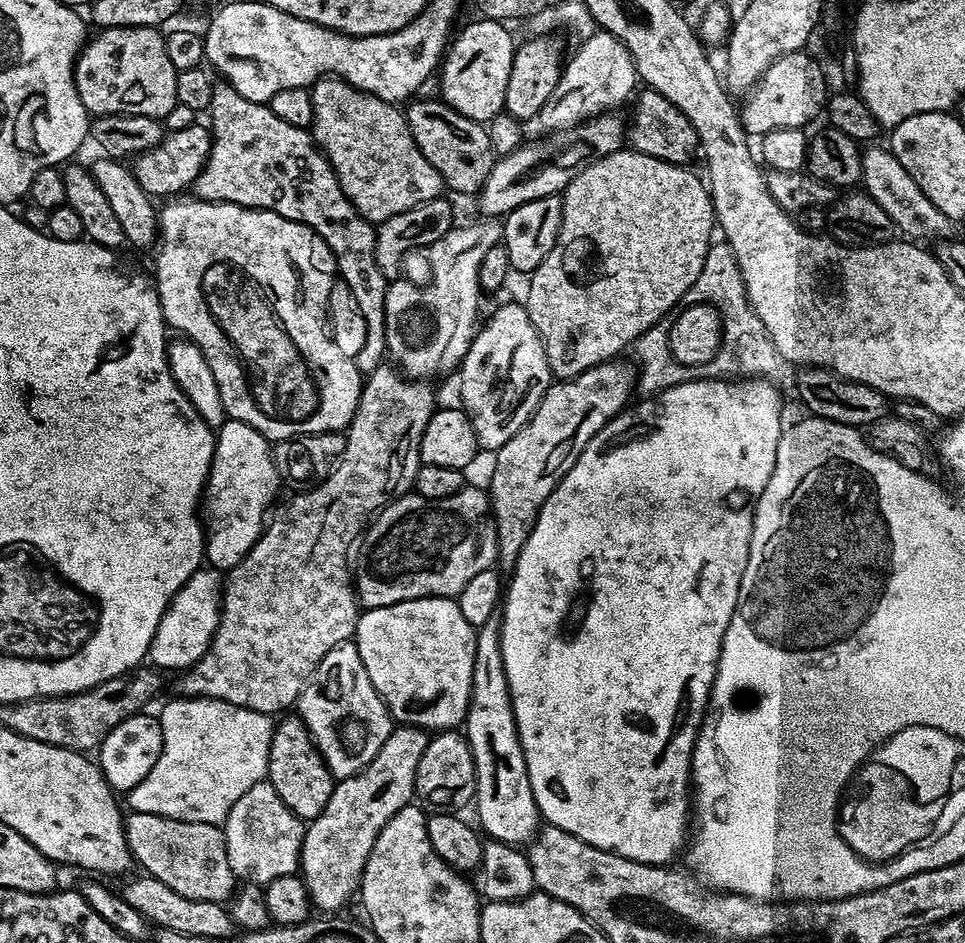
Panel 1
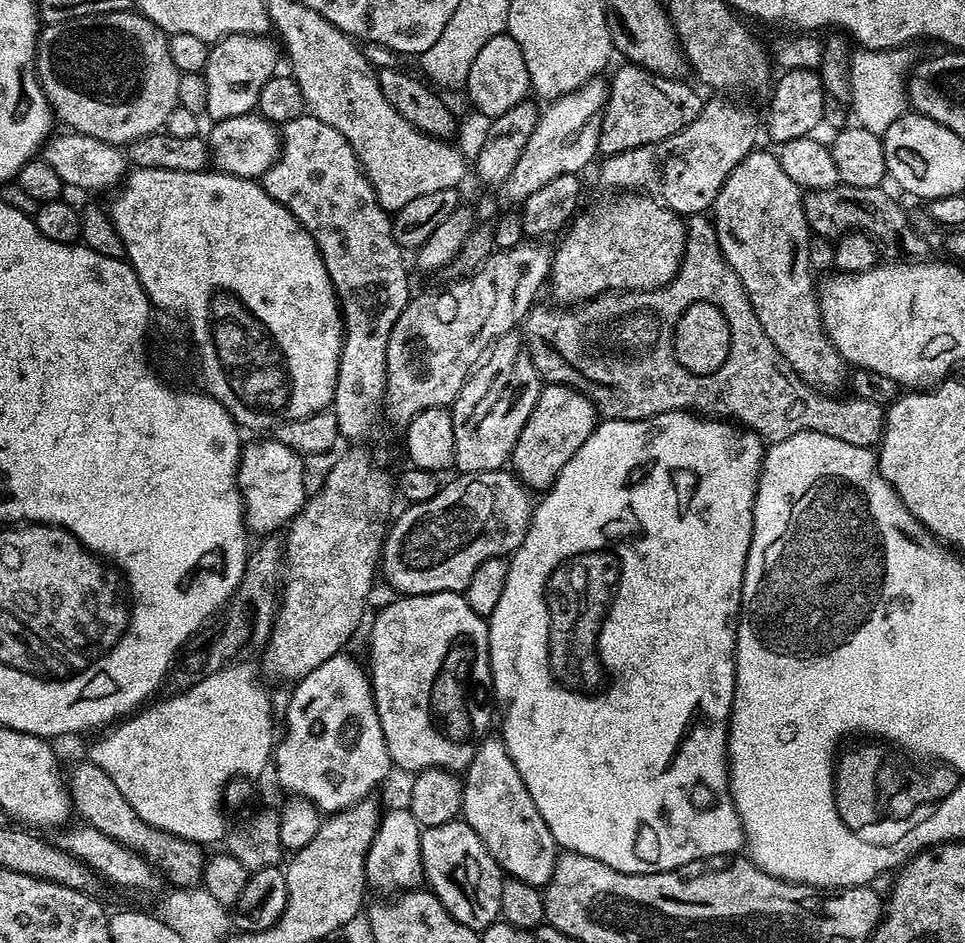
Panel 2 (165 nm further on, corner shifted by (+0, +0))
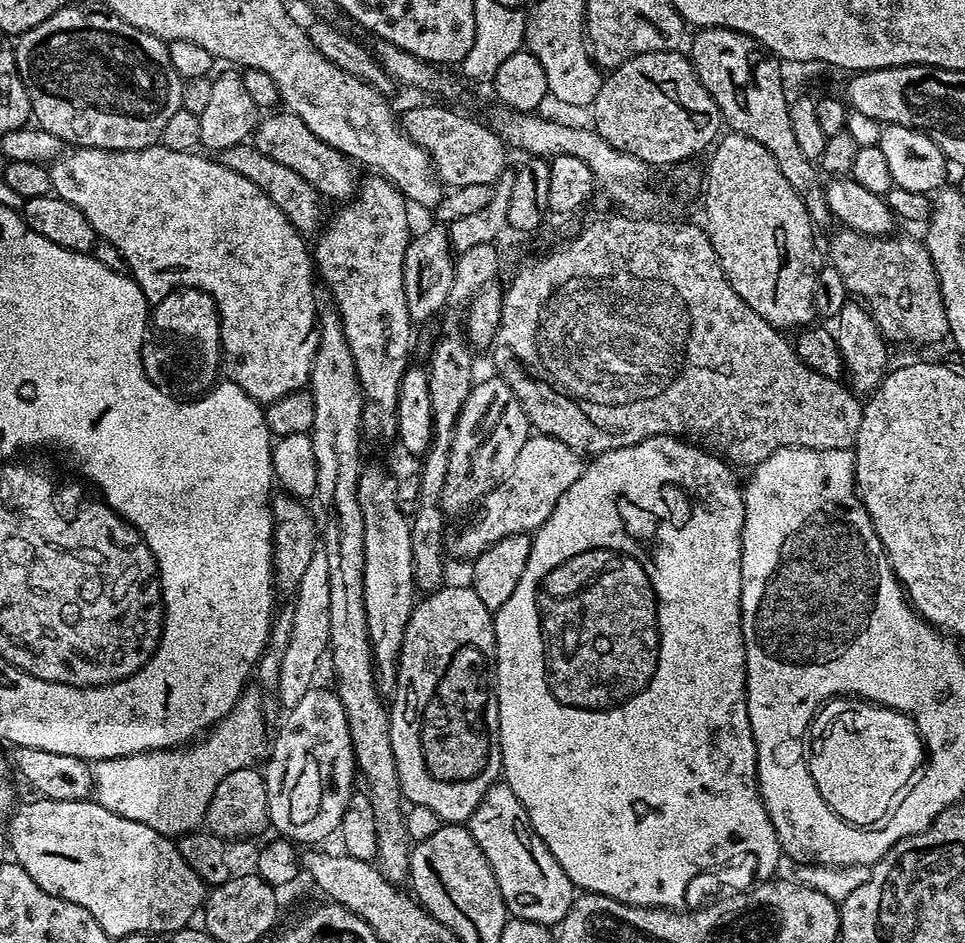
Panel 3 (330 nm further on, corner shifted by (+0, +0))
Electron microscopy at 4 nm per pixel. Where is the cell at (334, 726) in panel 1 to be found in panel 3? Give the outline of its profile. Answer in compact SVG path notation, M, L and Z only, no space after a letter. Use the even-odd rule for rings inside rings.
M311 687L284 717L284 725L277 736L275 733L262 768L269 804L268 819L271 827L276 827L280 831L277 833L281 837L299 842L301 845L304 843L316 846L319 845L316 844L319 840L326 839L331 832L333 835L339 829L348 803L354 795L352 783L357 783L358 773L350 738L350 726L346 722L346 710L331 687Z

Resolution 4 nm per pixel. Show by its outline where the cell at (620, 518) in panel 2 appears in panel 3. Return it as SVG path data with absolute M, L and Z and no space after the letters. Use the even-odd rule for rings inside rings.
M655 436L646 438L634 446L626 446L618 450L601 452L595 457L596 460L587 465L583 474L558 498L558 506L546 518L546 522L536 529L532 536L530 546L530 558L526 558L526 570L522 570L522 578L518 578L518 586L514 586L514 594L506 598L504 605L494 612L496 626L496 697L498 698L498 718L500 719L500 759L502 761L502 776L518 794L518 802L526 810L534 830L546 842L550 854L566 870L570 882L577 889L584 892L597 892L606 894L618 902L626 902L630 906L642 906L643 908L670 908L680 910L685 907L684 895L686 886L694 874L704 872L708 868L717 868L720 864L726 864L729 860L737 860L739 856L752 856L756 860L756 879L763 882L773 879L777 875L776 867L782 861L779 832L774 830L770 822L770 814L766 814L766 806L760 797L760 787L756 781L756 743L754 734L750 730L750 714L748 713L748 654L744 647L744 635L740 625L740 587L742 586L742 530L746 519L746 499L744 488L736 481L733 465L727 460L712 455L695 444L689 444L687 440L681 440L674 436Z

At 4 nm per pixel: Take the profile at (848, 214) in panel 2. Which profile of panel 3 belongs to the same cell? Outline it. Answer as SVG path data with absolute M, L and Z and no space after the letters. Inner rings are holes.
M841 227L839 231L831 233L832 241L828 244L828 256L832 259L829 260L830 266L838 270L838 274L842 274L842 282L846 282L848 293L867 308L885 341L893 345L936 344L943 336L945 339L949 335L938 274L923 239L916 237L915 240L912 236L896 236L897 234L867 236L845 227Z

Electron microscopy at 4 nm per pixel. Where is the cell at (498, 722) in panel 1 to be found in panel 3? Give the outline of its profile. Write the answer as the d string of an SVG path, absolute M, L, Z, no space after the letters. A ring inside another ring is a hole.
M507 782L494 783L486 790L466 827L474 842L478 842L482 854L486 854L490 870L494 870L509 917L529 919L547 926L559 925L560 920L566 918L578 895L577 889L570 882L566 870L558 866L554 854L550 854L546 842L542 842L534 830L522 802L518 802L518 794L510 790Z

